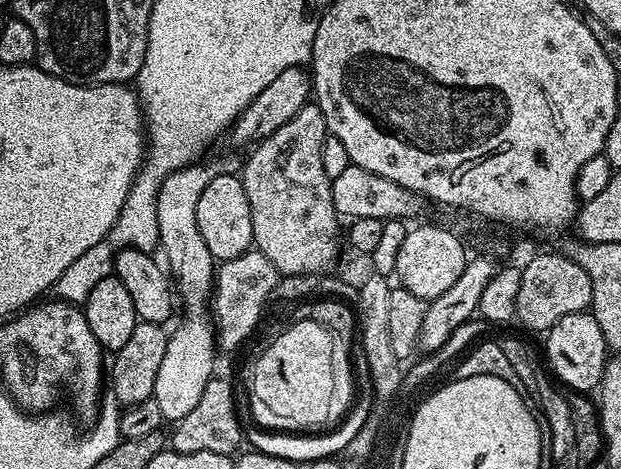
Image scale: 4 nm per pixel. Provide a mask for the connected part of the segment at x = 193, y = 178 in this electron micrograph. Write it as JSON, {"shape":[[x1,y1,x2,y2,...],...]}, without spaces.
{"shape":[[193,163,172,171,156,194,159,249,166,256,165,263,175,282,177,295,179,299,181,296,186,306,180,328,169,333,166,353,162,356,152,393,152,401,159,408,161,417,170,422,180,421,198,404,206,384,214,377,214,362,218,355,218,335,208,311,215,287,216,261,198,229,197,218,199,197,213,176,211,168,204,165]]}

